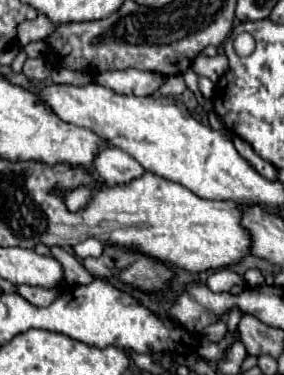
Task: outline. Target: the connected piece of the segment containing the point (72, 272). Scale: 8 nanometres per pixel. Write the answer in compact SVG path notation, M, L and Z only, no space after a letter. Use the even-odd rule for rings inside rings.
M50 248L54 258L58 258L58 262L62 264L64 270L64 280L68 284L90 284L94 280L94 276L76 260L76 256L72 256L70 252L62 250L62 248Z

